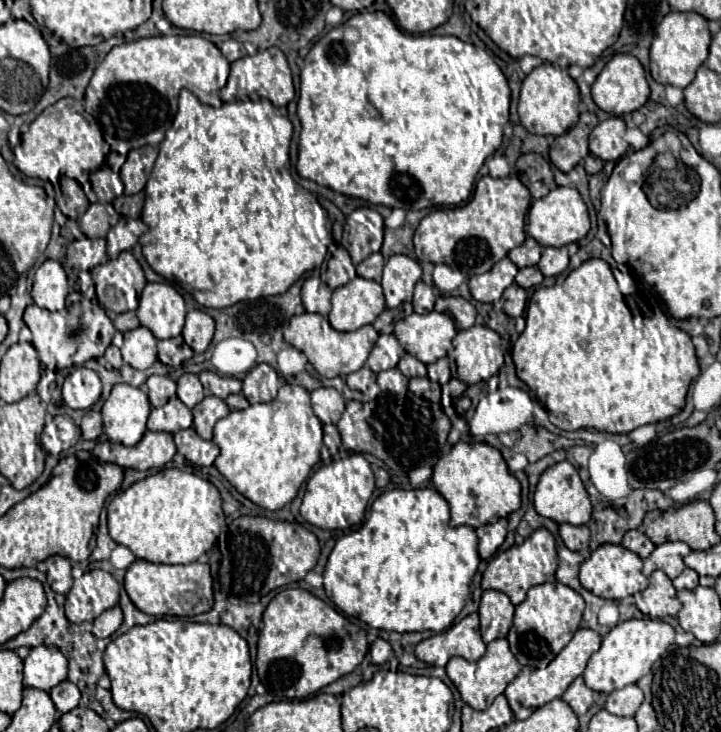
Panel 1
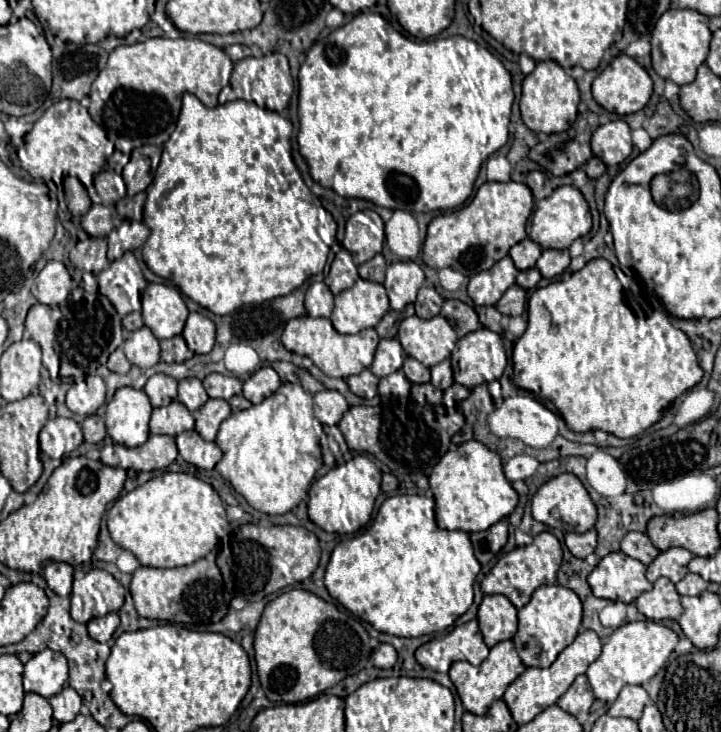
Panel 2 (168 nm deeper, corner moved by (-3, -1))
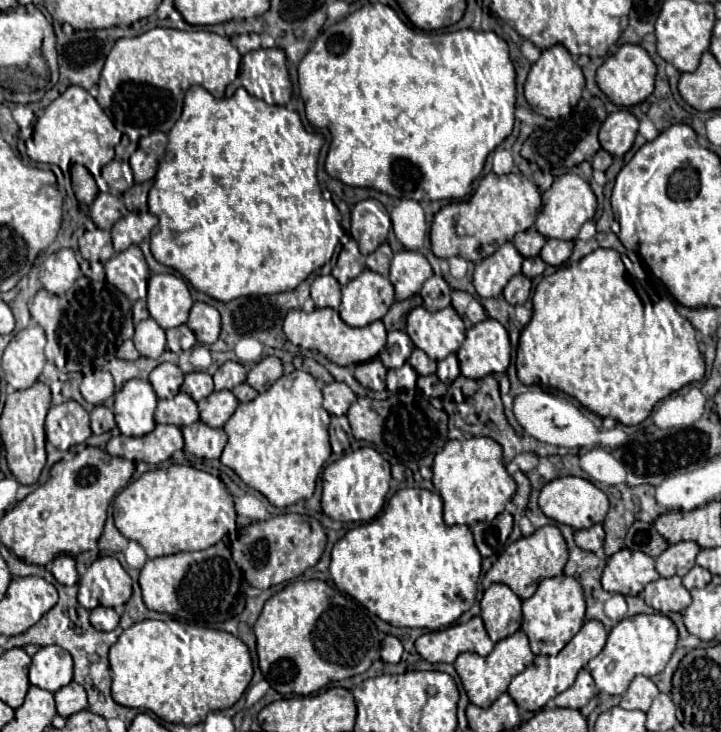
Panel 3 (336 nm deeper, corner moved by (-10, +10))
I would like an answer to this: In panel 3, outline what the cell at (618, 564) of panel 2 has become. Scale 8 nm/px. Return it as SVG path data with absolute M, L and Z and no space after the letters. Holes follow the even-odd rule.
M624 547L608 559L602 573L602 587L610 593L638 595L658 577L660 575L656 573L654 559L650 555Z

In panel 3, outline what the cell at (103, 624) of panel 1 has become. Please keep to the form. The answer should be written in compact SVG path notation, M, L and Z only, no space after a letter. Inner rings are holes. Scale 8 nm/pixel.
M100 605L90 611L90 623L98 631L114 631L118 627L118 621L120 621L120 615L110 607Z

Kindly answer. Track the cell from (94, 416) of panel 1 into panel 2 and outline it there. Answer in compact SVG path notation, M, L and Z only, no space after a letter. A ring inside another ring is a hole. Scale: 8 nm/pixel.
M99 414L87 416L83 420L81 428L83 428L83 434L85 434L85 442L89 442L89 444L97 444L105 438L105 420Z

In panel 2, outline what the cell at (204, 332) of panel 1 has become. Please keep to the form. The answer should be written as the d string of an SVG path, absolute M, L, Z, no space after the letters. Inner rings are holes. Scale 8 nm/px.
M191 312L183 328L183 338L191 352L209 354L215 344L215 324L207 316Z

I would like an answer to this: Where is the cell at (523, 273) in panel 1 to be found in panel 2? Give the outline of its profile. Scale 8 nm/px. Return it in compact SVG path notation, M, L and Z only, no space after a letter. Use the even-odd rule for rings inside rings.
M529 268L529 270L521 270L517 274L517 286L525 288L525 290L531 290L537 286L537 282L541 280L541 274L537 268Z

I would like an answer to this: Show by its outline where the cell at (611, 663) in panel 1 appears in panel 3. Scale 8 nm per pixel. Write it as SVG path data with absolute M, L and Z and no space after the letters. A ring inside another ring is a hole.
M662 613L626 617L610 631L604 649L588 663L588 671L592 673L598 691L604 691L608 695L622 695L628 689L632 677L658 675L670 661L676 643L678 643L678 629L670 617Z

